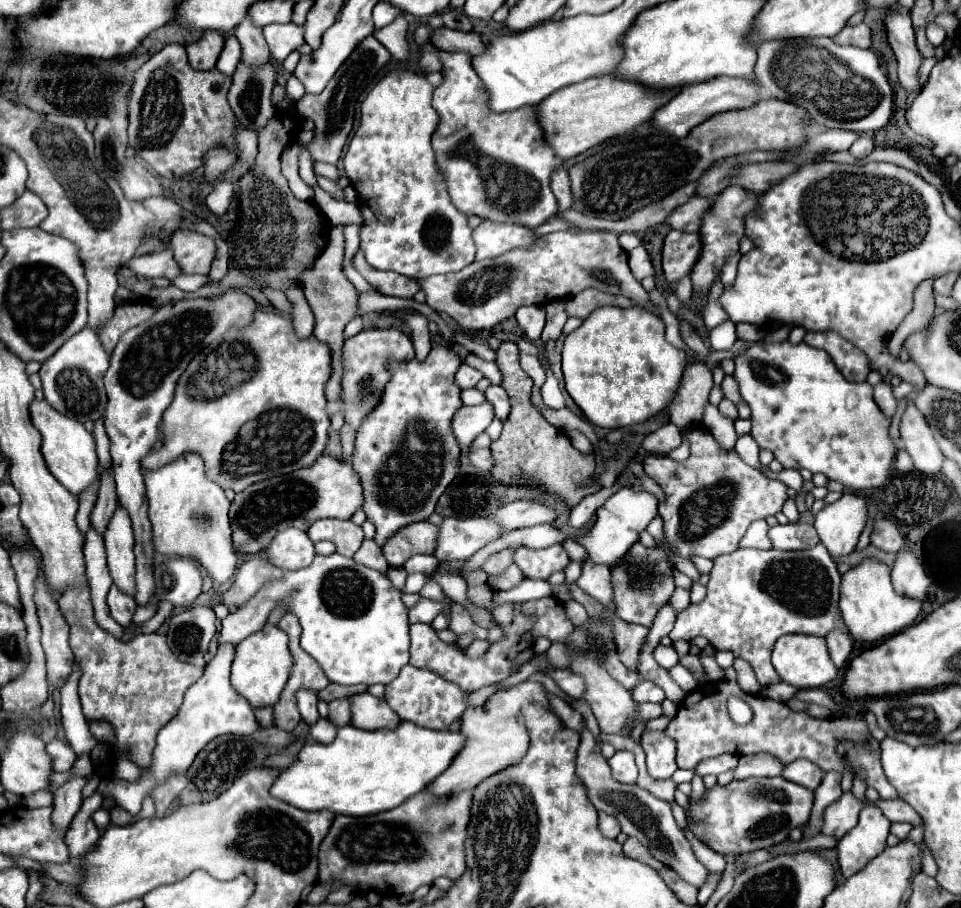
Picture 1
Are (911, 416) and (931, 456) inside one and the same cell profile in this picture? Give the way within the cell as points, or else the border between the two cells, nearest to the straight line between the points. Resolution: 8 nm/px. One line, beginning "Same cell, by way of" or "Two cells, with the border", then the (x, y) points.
Same cell, by way of (926, 435)

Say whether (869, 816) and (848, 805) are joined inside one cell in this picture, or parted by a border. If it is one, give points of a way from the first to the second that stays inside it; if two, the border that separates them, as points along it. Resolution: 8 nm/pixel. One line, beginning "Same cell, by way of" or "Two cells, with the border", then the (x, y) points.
Two cells, with the border (837, 840), (840, 840), (850, 829), (853, 829), (858, 824), (859, 814), (863, 807), (863, 802), (857, 799), (851, 792)

